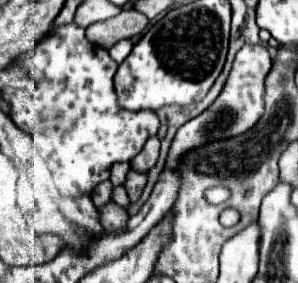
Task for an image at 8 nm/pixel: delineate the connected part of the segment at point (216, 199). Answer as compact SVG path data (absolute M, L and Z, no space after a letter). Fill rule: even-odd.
M225 184L211 186L211 188L207 188L205 198L207 198L207 202L209 202L209 204L221 204L221 202L229 200L229 188L227 188Z

